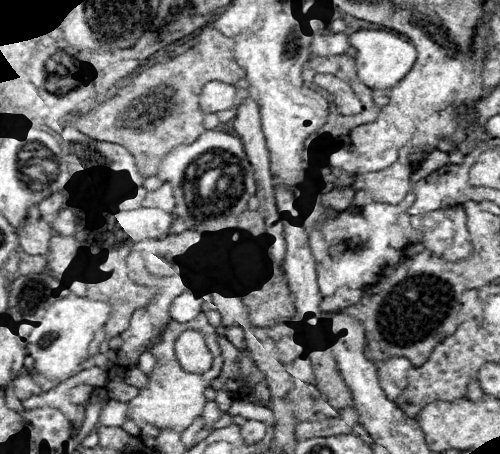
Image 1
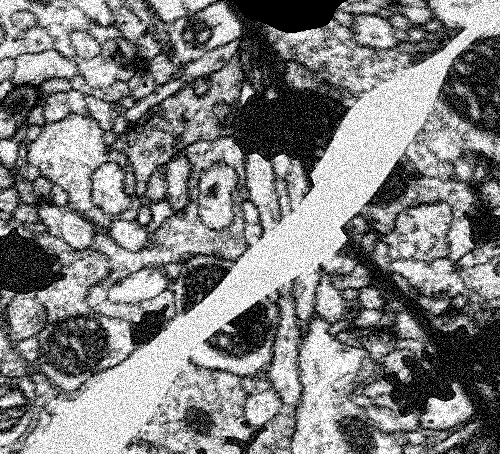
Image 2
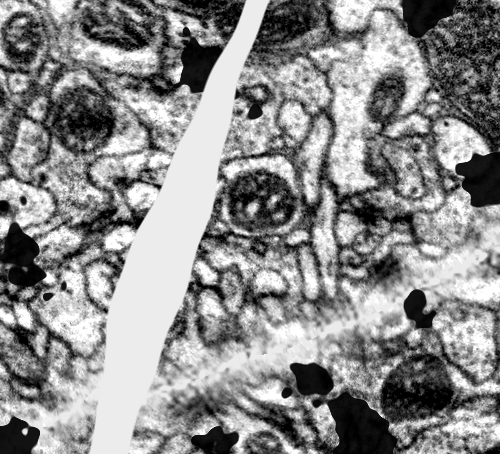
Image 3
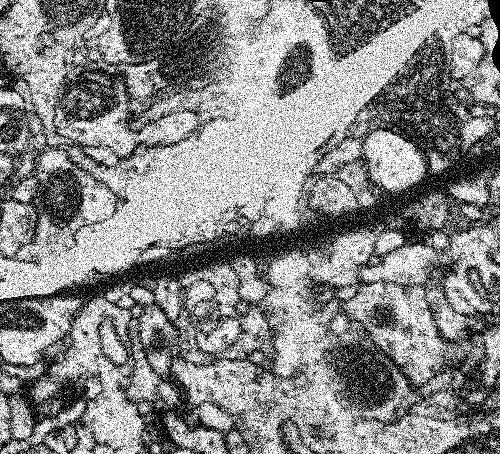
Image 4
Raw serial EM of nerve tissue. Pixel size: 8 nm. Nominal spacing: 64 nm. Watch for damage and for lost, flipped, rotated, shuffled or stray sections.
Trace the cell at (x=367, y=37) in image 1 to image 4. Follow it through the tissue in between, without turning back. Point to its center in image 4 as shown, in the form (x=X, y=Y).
(x=391, y=161)

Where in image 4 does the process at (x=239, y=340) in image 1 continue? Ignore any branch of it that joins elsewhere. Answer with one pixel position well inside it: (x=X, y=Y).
(x=158, y=337)

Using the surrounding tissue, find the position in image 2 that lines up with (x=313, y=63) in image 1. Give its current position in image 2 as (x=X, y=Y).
(x=372, y=409)

